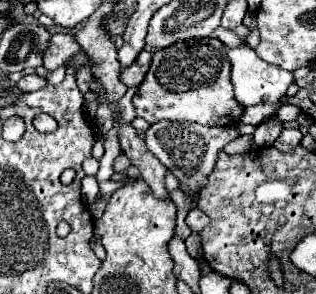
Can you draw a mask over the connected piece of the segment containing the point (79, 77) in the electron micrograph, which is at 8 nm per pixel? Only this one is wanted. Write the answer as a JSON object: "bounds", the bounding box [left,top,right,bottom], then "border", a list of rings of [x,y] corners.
{"bounds":[76,66,92,94],"border":[[[84,66],[78,74],[76,74],[76,82],[78,82],[78,88],[82,94],[86,94],[90,90],[90,82],[92,82],[92,74],[90,74],[90,68]]]}

